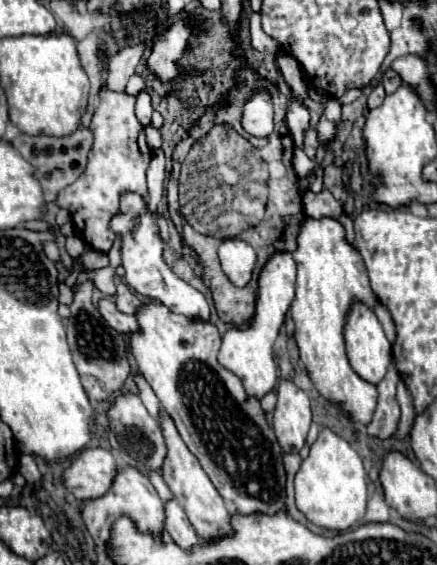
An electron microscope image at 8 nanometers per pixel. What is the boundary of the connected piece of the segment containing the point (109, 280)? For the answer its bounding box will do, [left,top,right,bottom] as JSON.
[76,251,120,297]

